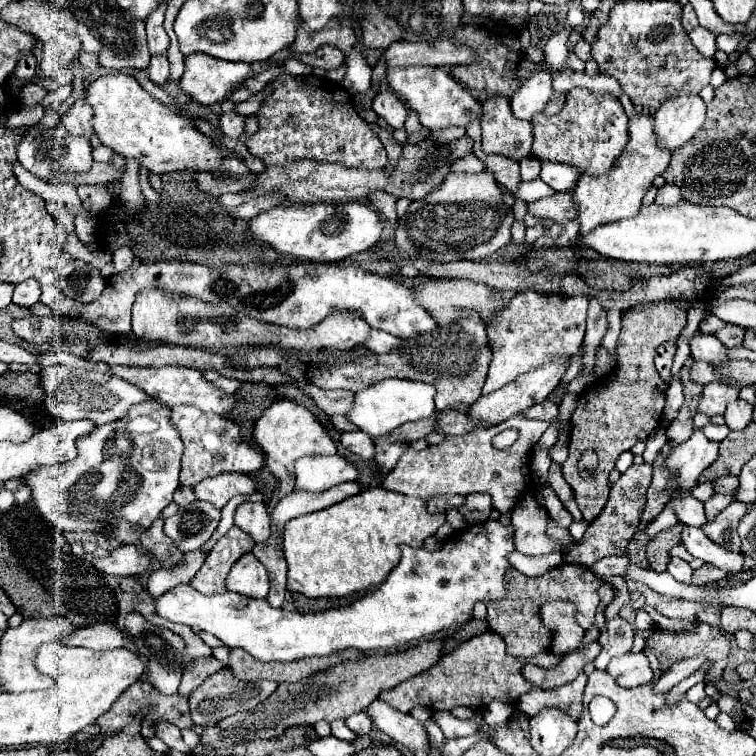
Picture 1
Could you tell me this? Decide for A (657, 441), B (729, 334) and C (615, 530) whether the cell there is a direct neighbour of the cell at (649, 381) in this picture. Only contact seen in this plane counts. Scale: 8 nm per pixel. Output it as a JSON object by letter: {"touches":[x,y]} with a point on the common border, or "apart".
{"A":{"touches":[654,430]},"B":"apart","C":{"touches":[605,503]}}

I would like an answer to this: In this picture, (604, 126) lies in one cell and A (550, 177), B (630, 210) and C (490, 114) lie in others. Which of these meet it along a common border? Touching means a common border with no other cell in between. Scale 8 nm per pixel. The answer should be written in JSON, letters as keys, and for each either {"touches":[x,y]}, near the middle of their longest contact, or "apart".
{"A":{"touches":[564,163]},"B":{"touches":[616,158]},"C":{"touches":[532,138]}}

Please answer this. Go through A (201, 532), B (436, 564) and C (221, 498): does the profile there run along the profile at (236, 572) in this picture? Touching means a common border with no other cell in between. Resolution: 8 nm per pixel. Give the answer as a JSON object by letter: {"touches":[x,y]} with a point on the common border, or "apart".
{"A":"apart","B":{"touches":[246,596]},"C":"apart"}

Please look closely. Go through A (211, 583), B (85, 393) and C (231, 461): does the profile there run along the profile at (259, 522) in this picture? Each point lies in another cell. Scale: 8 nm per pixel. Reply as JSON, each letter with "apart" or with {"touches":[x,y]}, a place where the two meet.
{"A":{"touches":[246,532]},"B":"apart","C":"apart"}

